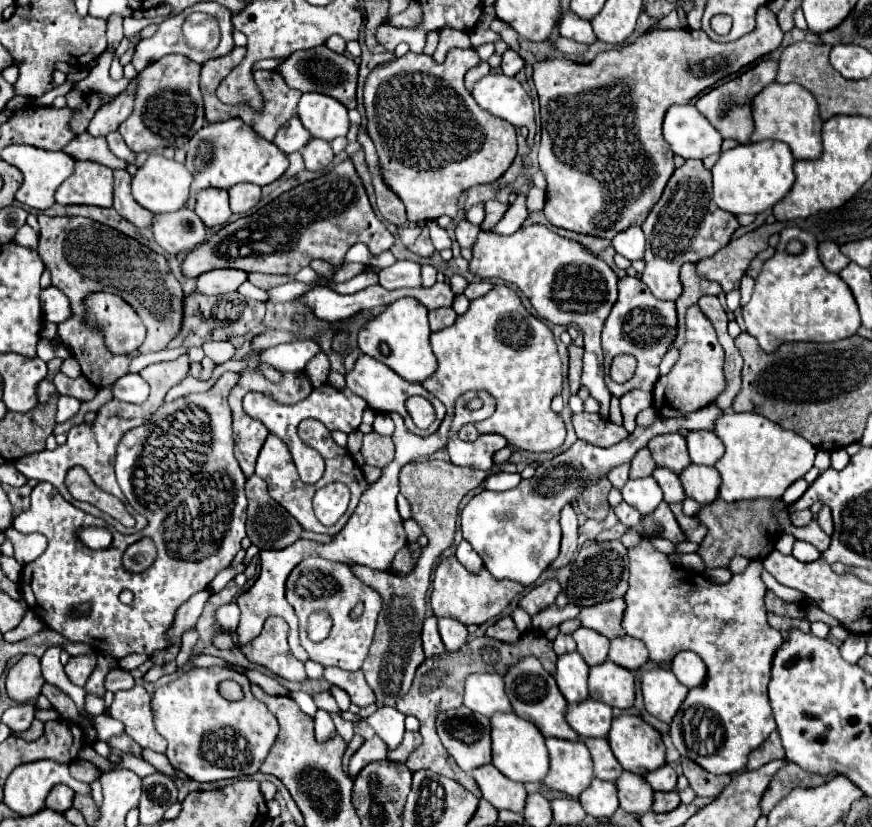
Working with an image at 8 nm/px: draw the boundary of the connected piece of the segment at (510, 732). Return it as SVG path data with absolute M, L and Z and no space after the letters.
M496 712L490 718L490 726L492 726L492 764L510 780L524 784L542 782L550 766L542 732L534 724L516 716L514 712Z

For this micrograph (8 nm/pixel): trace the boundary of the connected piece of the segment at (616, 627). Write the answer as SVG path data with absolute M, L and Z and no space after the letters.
M624 598L606 600L602 604L582 608L578 618L582 620L582 626L592 628L608 638L614 638L614 636L624 636L624 628L622 628L622 612L624 610L626 610Z

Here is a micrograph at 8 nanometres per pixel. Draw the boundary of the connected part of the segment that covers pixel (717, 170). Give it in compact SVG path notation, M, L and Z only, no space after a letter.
M776 140L740 144L720 154L712 168L714 178L714 202L718 208L732 214L760 214L780 202L794 184L790 146Z

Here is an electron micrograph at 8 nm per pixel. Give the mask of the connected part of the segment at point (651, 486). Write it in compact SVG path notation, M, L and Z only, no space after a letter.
M652 476L642 478L642 480L630 478L622 488L622 498L630 506L638 508L642 516L646 516L662 502L662 490L658 488L658 482Z

